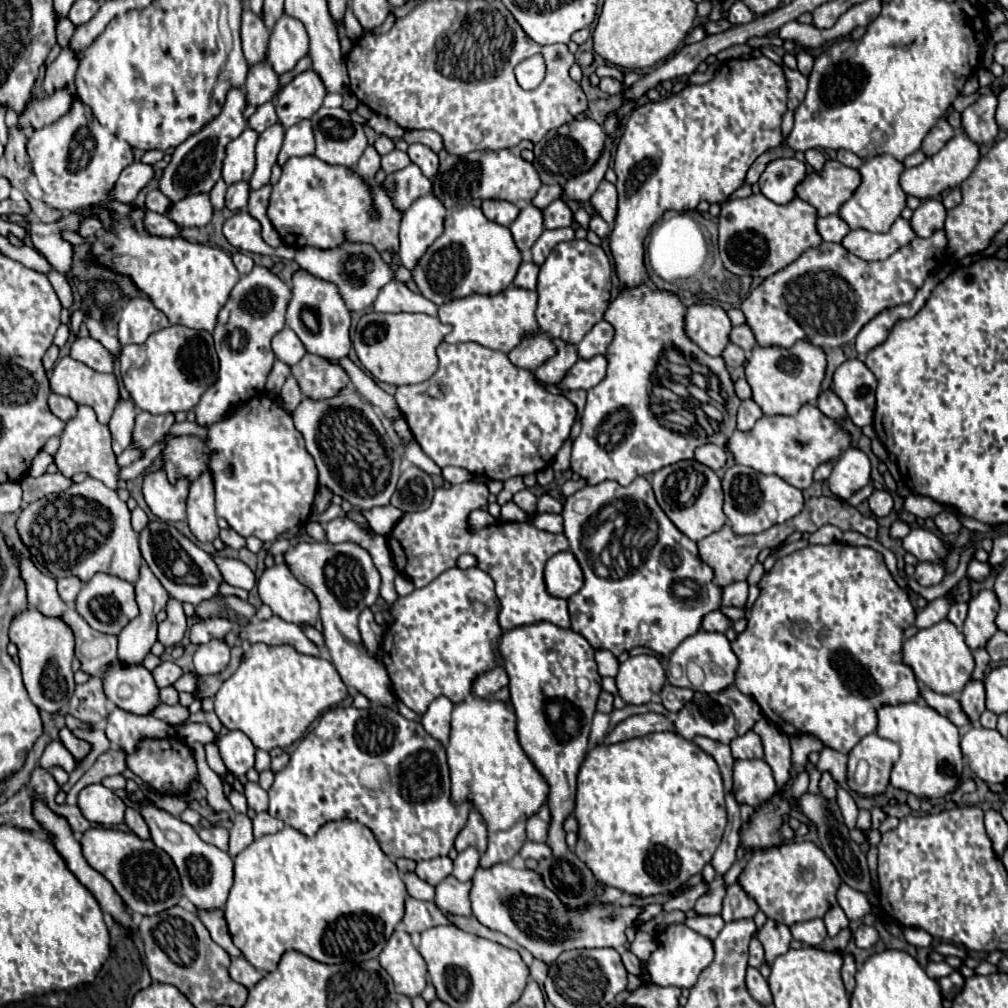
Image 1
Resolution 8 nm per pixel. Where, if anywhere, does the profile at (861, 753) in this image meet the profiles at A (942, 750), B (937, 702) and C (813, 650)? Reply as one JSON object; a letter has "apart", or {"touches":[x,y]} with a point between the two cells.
{"A":{"touches":[899,752]},"B":"apart","C":{"touches":[860,739]}}

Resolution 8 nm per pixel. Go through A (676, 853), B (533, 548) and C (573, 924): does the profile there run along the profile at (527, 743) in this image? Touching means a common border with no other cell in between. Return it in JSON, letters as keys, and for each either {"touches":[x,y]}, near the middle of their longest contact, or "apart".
{"A":{"touches":[576,779]},"B":{"touches":[538,623]},"C":{"touches":[560,895]}}

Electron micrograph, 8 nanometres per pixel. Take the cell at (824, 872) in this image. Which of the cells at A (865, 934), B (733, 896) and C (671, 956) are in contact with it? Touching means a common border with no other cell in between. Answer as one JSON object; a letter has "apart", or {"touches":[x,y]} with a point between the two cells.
{"A":"apart","B":{"touches":[748,895]},"C":"apart"}

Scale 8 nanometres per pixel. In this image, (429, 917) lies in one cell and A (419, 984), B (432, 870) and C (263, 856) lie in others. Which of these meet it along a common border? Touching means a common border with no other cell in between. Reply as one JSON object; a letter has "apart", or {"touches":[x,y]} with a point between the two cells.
{"A":{"touches":[406,931]},"B":"apart","C":{"touches":[404,910]}}

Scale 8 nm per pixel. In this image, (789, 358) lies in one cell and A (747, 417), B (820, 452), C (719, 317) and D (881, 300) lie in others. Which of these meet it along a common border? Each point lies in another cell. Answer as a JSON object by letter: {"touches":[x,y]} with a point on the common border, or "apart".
{"A":{"touches":[758,405]},"B":{"touches":[789,414]},"C":"apart","D":{"touches":[792,346]}}

